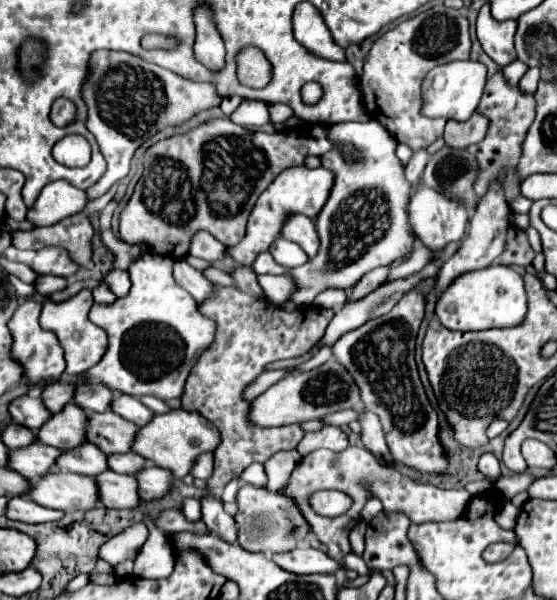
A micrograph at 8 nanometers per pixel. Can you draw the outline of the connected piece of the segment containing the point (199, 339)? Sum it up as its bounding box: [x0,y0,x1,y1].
[84,252,216,400]

